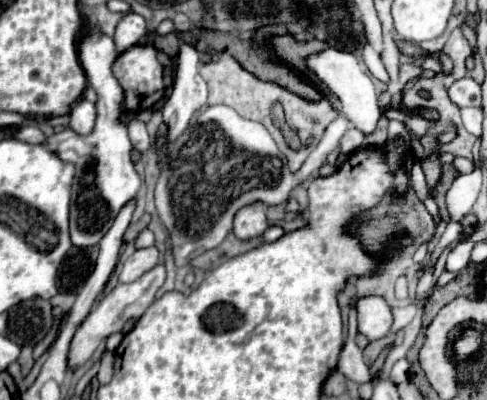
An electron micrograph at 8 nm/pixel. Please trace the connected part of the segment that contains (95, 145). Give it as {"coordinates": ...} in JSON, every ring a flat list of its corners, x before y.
{"coordinates":[[90,27,78,43,78,53,88,83,98,93,96,127,90,135,78,135,74,131,56,133,44,141,44,147,54,151,62,161,68,161,76,167,74,185,72,185,72,203,70,203,70,241,76,247,92,247,112,227,122,205,136,197,140,189,140,177,134,169,134,163,130,161,132,143,128,139,126,125,120,121,124,113,122,87,118,85,110,69,116,57,114,41,112,37]]}

